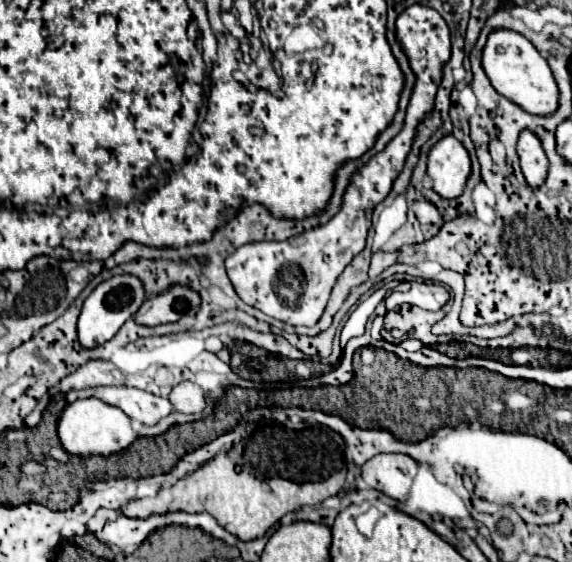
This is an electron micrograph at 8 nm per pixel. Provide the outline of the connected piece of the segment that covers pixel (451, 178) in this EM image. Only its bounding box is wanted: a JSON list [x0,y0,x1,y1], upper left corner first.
[427,135,471,199]

